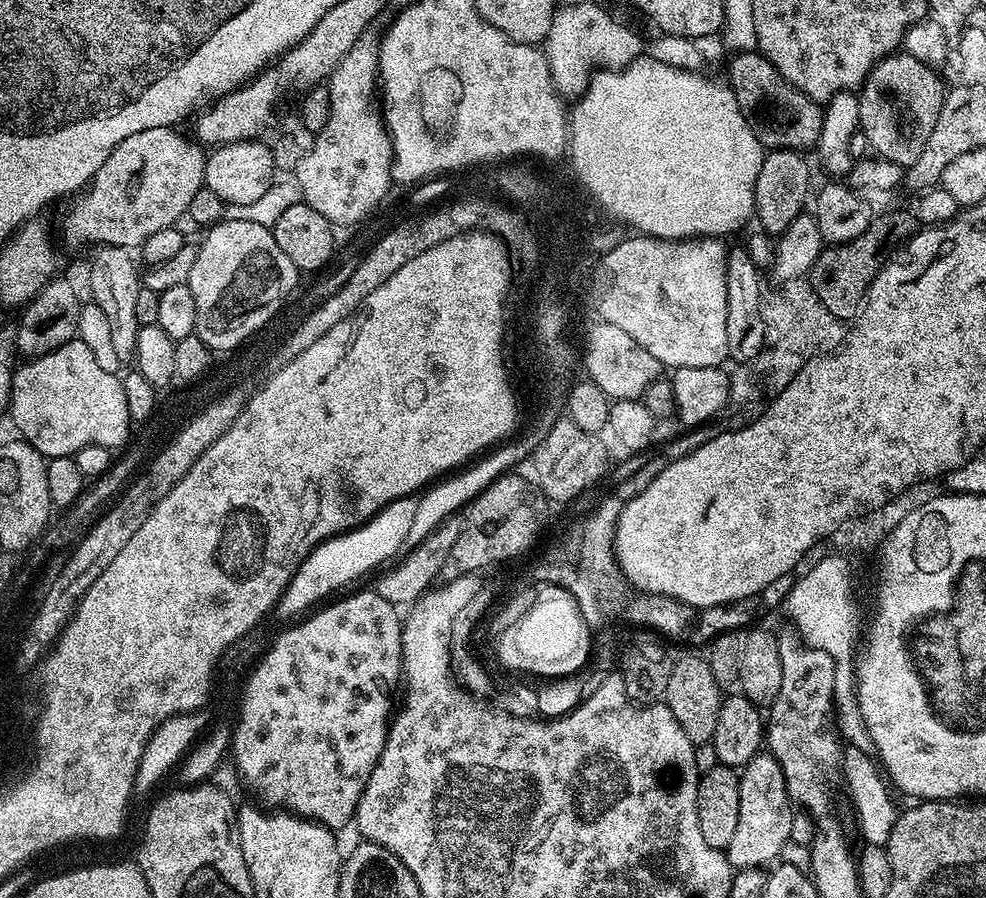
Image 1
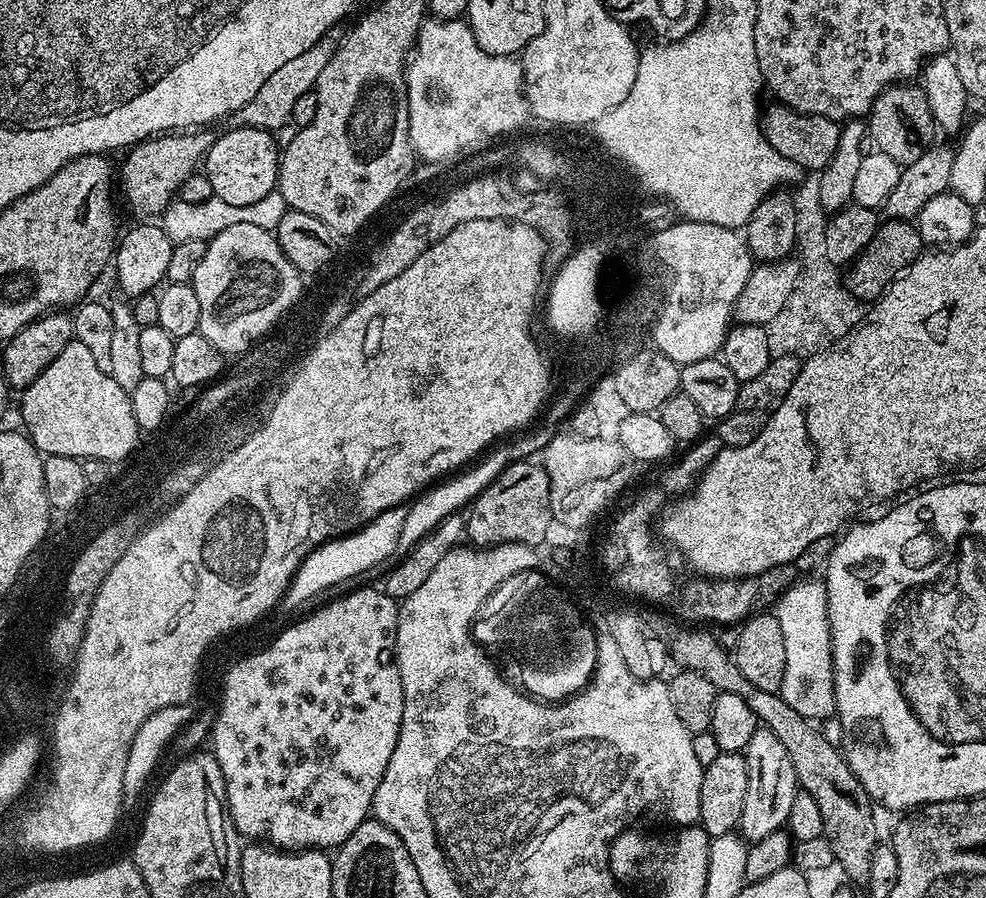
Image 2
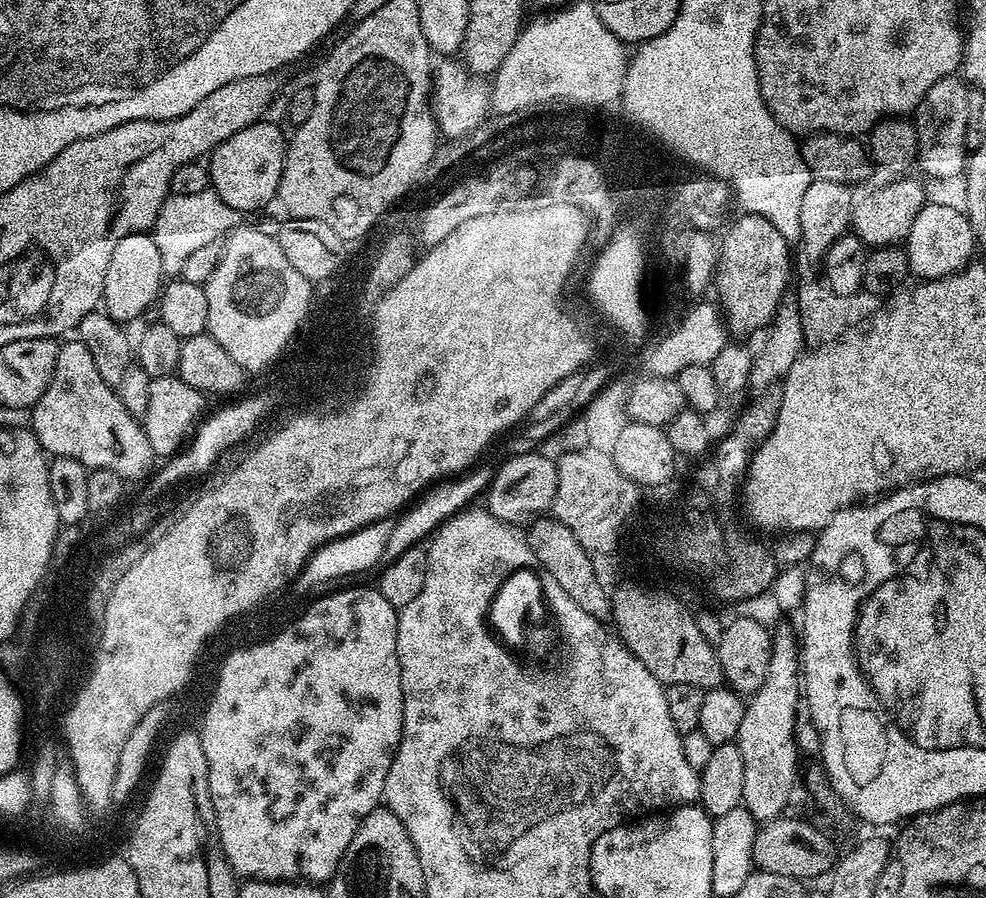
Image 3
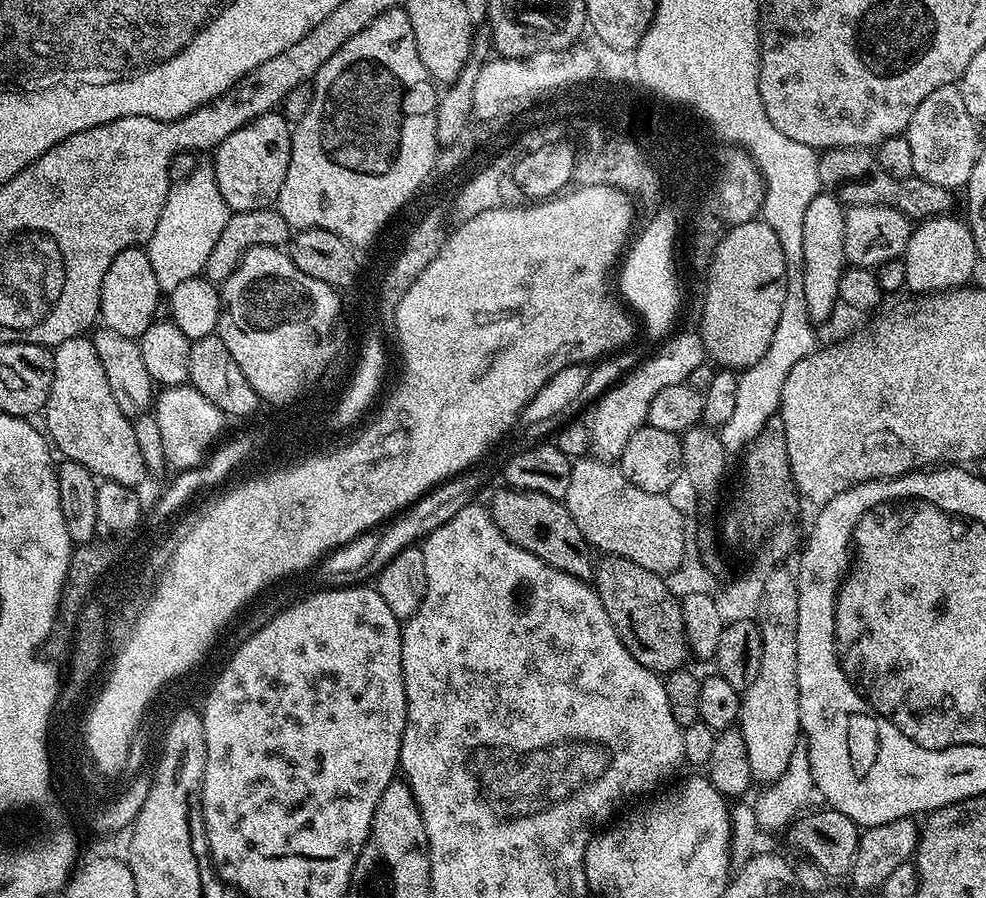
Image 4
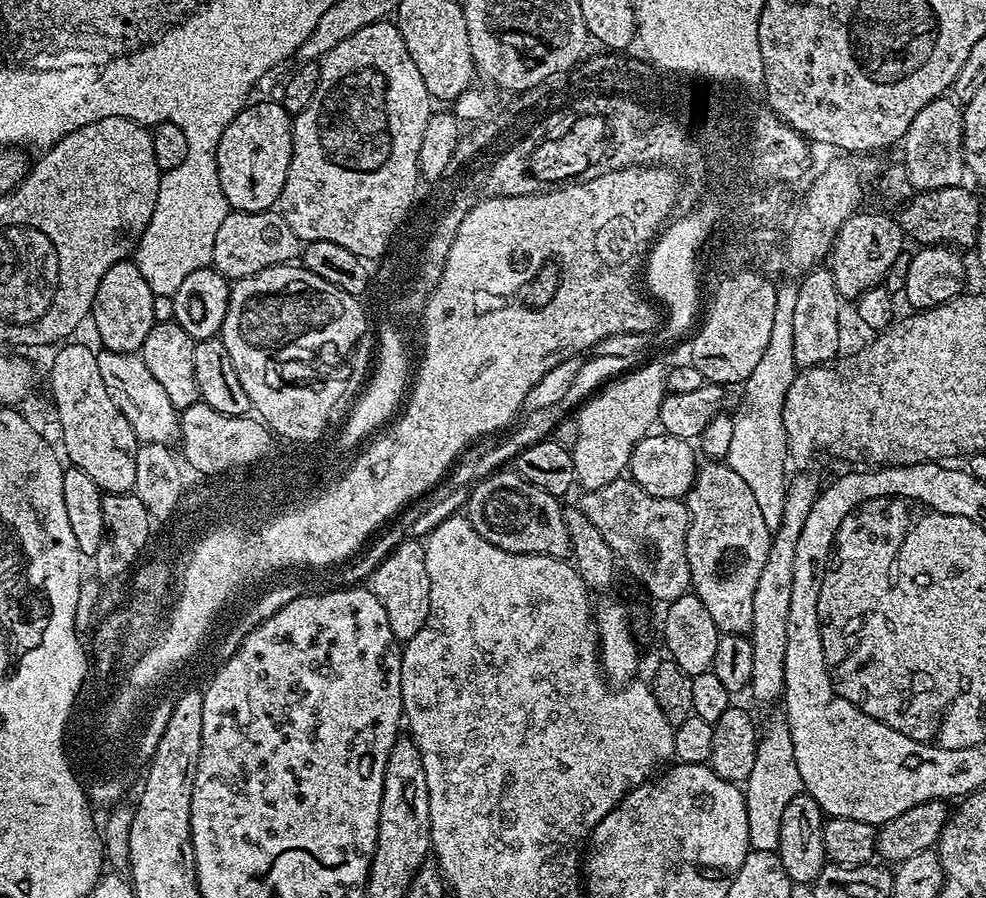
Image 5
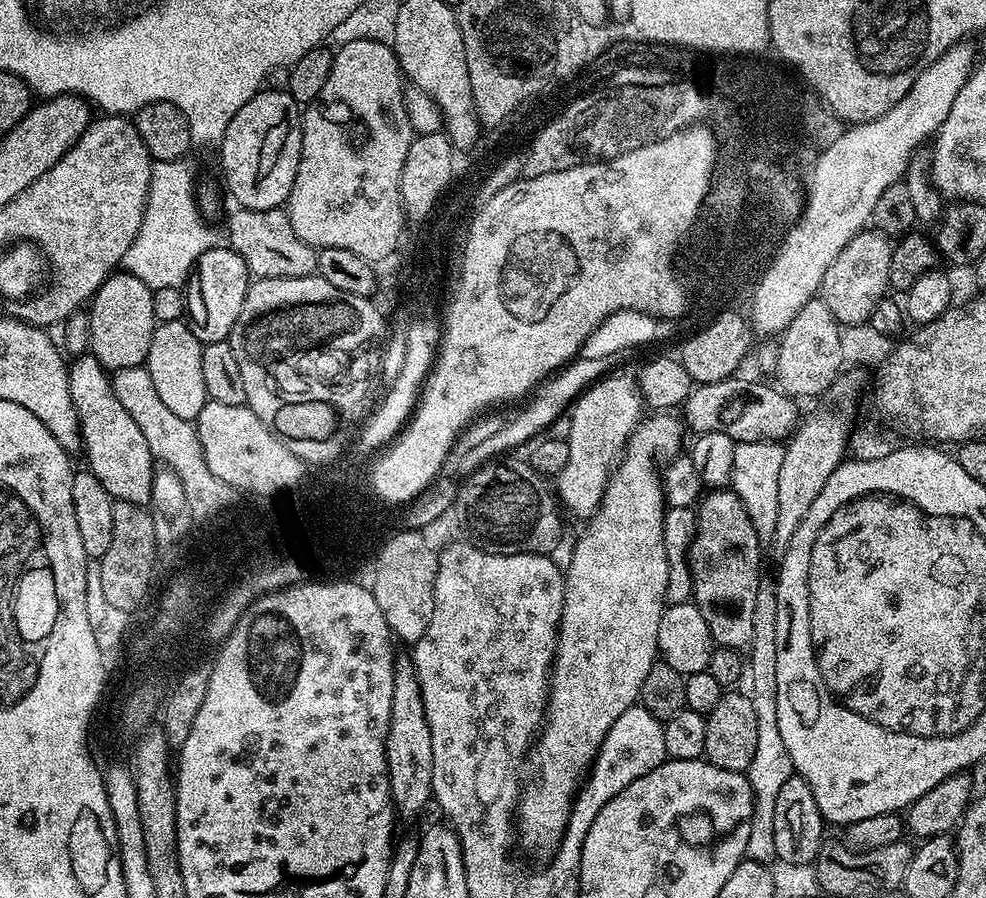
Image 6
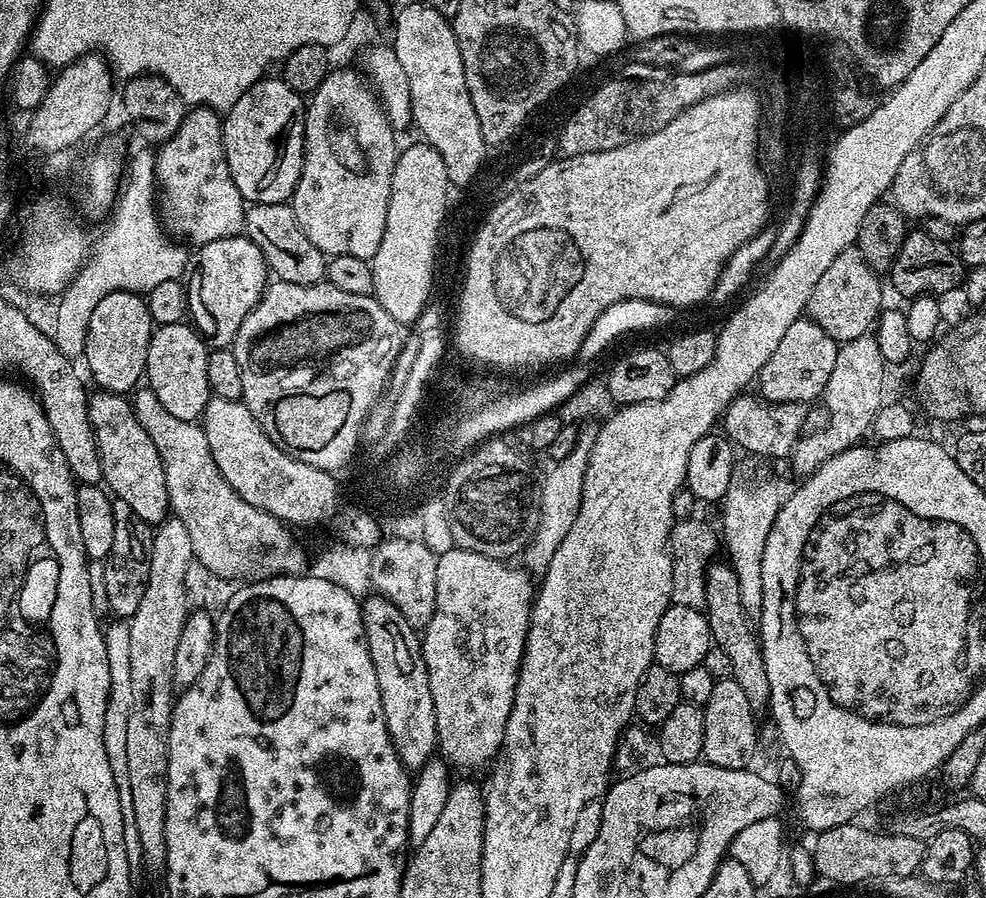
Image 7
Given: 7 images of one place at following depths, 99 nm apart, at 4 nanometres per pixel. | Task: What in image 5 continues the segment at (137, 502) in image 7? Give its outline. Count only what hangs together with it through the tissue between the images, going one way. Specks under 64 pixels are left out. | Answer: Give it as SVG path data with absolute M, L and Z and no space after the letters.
M65 343L55 349L48 384L52 387L52 400L56 403L56 420L60 423L60 436L64 439L63 455L67 463L78 470L86 470L100 491L131 492L134 486L134 458L138 441L130 422L114 406L114 398L102 382L98 370L97 349L84 344Z

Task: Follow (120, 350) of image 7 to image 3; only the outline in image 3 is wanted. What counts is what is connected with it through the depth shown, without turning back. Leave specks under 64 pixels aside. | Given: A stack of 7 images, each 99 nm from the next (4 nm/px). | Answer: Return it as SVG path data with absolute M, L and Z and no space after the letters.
M148 232L126 234L126 238L122 238L118 246L114 246L110 266L106 266L106 282L102 297L103 311L123 326L128 324L127 320L139 321L144 315L146 306L159 301L165 280L166 275L154 236Z

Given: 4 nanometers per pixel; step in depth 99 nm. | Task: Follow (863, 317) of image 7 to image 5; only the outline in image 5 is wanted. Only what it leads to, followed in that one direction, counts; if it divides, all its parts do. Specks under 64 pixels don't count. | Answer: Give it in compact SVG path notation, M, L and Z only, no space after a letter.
M858 210L836 231L830 253L830 267L836 293L845 301L855 301L866 290L883 285L884 275L905 251L906 237L899 219L883 216L880 212Z

